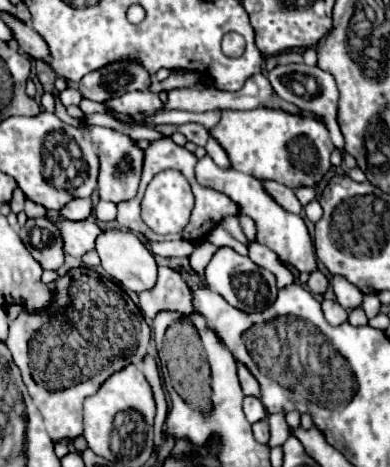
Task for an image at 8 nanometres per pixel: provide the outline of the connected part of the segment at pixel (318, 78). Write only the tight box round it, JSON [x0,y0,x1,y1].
[267,63,343,149]

